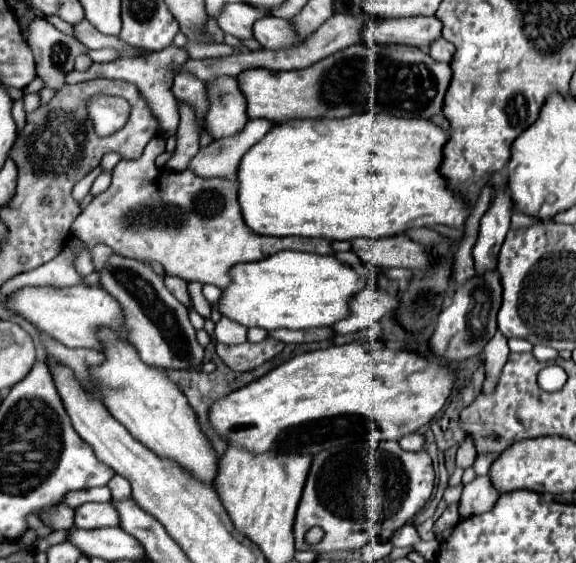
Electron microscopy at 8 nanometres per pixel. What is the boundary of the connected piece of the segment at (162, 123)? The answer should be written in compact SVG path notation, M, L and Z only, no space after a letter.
M170 45L158 53L146 55L146 57L134 57L134 59L118 59L112 63L92 63L92 67L84 73L80 71L70 71L66 75L66 83L78 83L78 81L86 81L86 79L96 79L96 77L106 77L106 79L124 79L130 81L138 87L138 91L144 95L154 119L158 119L158 135L160 137L170 137L176 133L178 127L178 105L176 99L172 95L172 79L178 67L182 67L188 61L188 55L184 49Z

